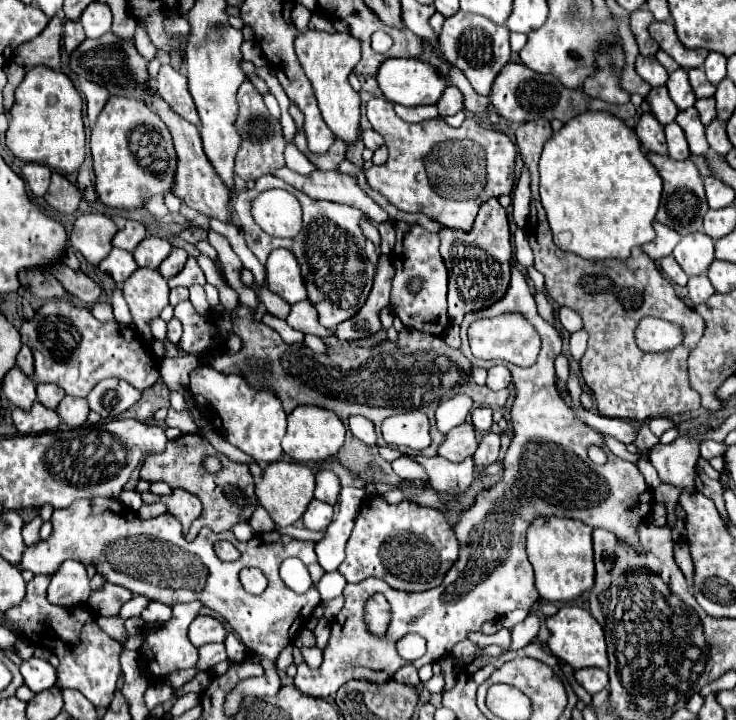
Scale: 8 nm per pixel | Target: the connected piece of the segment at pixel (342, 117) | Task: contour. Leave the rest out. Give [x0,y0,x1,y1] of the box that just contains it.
[295,29,361,147]

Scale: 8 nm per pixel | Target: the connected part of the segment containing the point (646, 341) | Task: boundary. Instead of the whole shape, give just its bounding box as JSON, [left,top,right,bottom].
[635,318,682,353]

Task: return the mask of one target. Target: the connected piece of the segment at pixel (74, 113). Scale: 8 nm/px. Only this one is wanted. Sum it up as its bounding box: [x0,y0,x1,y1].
[9,65,85,175]

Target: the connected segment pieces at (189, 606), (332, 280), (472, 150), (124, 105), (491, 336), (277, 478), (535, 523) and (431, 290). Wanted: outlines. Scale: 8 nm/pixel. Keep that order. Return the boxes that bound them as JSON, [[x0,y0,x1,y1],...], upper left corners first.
[[143,601,203,677],[233,175,375,329],[365,97,517,231],[89,97,177,209],[469,313,541,367],[255,461,315,525],[525,517,593,603],[391,221,450,337]]

